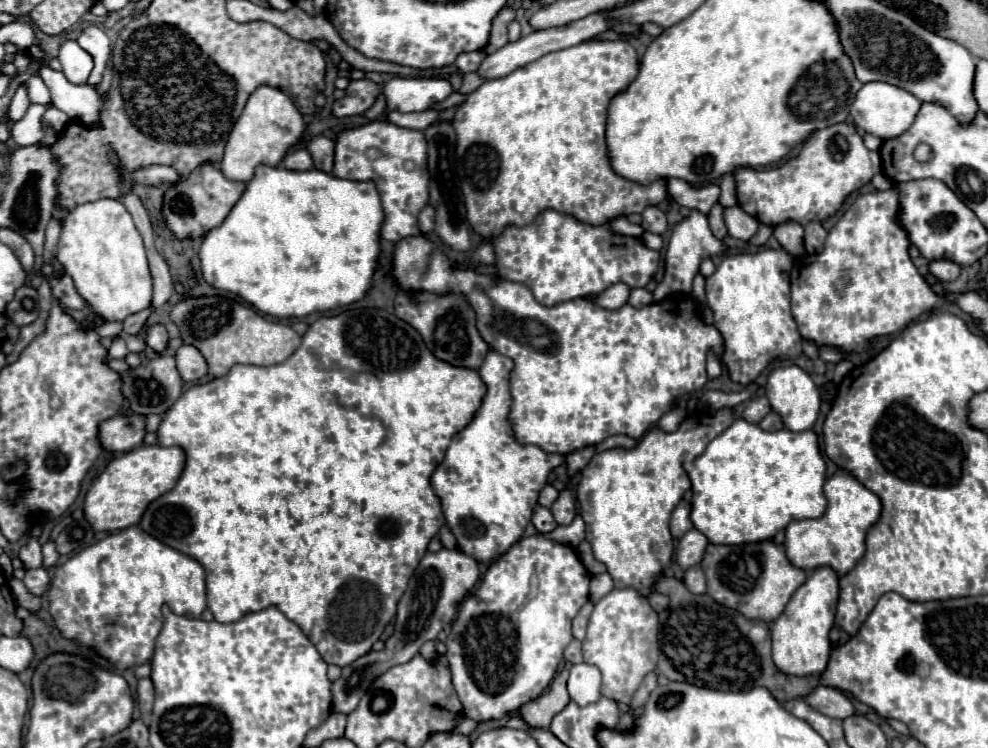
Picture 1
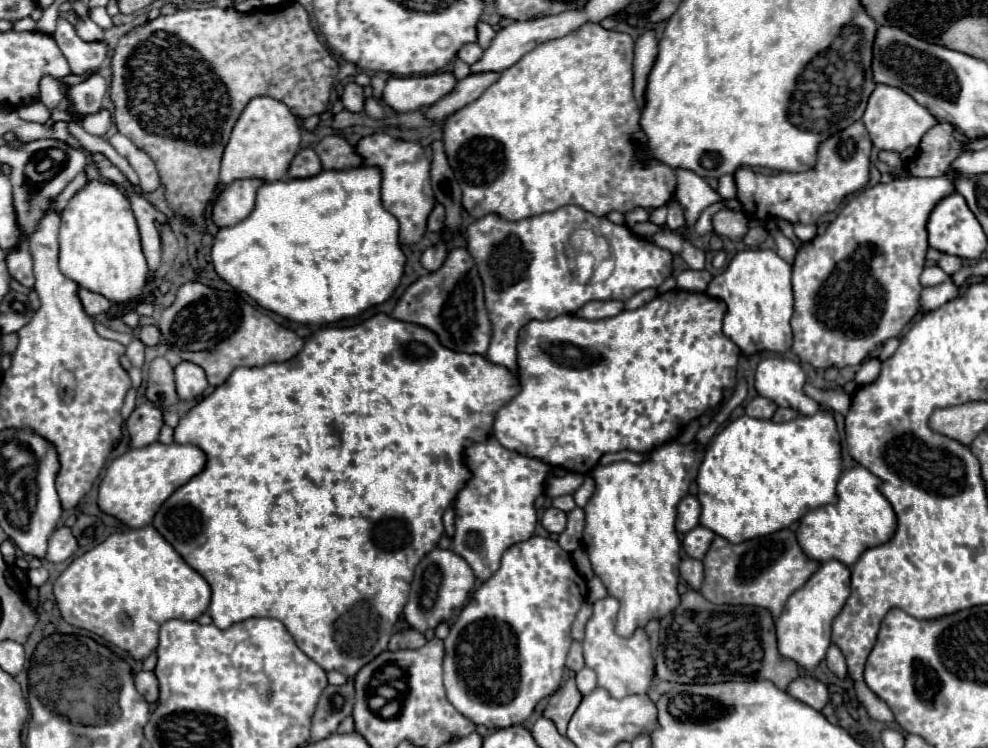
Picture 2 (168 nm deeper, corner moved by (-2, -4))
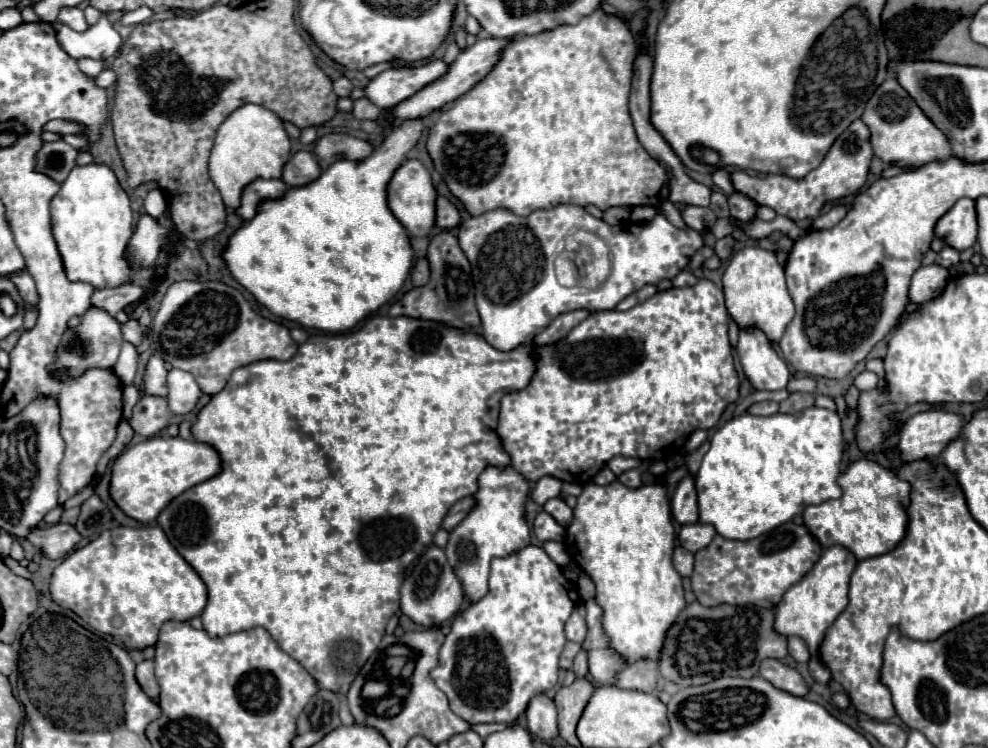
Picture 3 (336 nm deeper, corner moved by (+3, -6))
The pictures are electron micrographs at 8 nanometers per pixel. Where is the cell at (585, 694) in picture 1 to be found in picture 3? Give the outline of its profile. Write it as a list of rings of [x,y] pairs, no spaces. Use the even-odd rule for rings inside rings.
[[[584,649],[574,657],[574,673],[578,679],[586,677],[586,673],[588,673],[588,655]]]

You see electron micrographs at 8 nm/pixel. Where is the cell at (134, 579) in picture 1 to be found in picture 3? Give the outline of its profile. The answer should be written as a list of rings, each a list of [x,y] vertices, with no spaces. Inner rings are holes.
[[[160,525],[104,531],[54,569],[50,595],[60,607],[72,609],[92,629],[120,639],[128,649],[154,645],[164,621],[190,621],[206,607],[204,581],[172,547]]]

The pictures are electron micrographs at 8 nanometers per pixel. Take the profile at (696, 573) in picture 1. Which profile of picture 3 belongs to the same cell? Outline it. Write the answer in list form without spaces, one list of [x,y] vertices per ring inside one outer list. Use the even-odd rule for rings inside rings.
[[[684,547],[674,549],[674,567],[682,577],[692,575],[692,563],[694,563],[694,553],[686,551]]]

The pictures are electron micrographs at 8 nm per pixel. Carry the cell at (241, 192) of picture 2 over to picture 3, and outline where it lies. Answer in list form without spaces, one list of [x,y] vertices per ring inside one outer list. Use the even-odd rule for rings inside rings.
[[[256,179],[252,181],[242,195],[242,205],[236,209],[236,213],[250,221],[256,215],[256,209],[262,201],[274,201],[280,199],[286,193],[286,183],[282,179]]]

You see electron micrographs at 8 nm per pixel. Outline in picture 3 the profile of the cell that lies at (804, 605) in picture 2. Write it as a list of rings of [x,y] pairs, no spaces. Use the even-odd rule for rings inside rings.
[[[832,545],[824,549],[816,565],[804,575],[804,579],[792,585],[782,601],[776,605],[776,631],[782,635],[798,635],[806,641],[812,657],[818,657],[818,645],[824,639],[826,629],[836,621],[836,617],[848,605],[848,581],[856,567],[856,557],[842,545]]]

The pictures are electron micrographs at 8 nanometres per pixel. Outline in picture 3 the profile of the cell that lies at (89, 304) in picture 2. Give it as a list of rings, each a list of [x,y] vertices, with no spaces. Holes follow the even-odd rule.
[[[124,283],[114,289],[96,289],[92,295],[92,305],[104,307],[110,315],[116,315],[120,309],[138,303],[146,293],[146,287],[140,287],[138,283]]]

